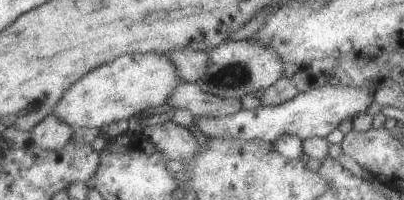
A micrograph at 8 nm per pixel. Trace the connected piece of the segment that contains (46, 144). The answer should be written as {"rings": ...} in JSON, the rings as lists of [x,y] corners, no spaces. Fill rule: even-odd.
{"rings":[[[53,113],[33,130],[33,139],[37,141],[37,145],[43,145],[43,149],[61,151],[61,147],[71,143],[75,134],[76,130],[69,123],[61,121]]]}

